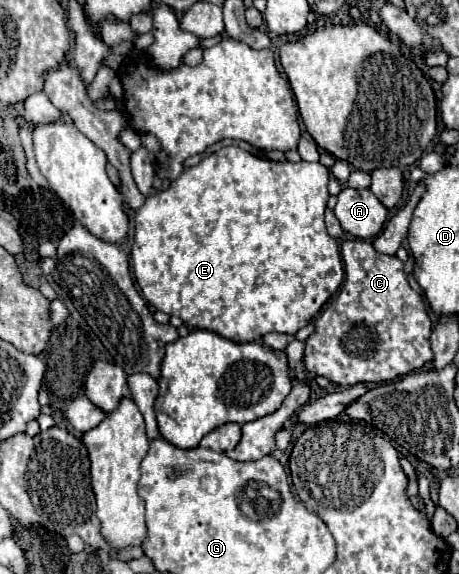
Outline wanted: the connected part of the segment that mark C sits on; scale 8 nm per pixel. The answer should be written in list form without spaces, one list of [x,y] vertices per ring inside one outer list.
[[[363,239],[343,241],[341,259],[345,269],[345,281],[337,295],[323,307],[323,311],[315,319],[315,331],[305,339],[305,369],[313,375],[327,377],[331,383],[339,387],[351,387],[355,383],[393,381],[433,361],[433,351],[429,343],[431,317],[421,295],[409,287],[407,275],[403,271],[403,261],[395,255],[377,253],[371,241]]]

